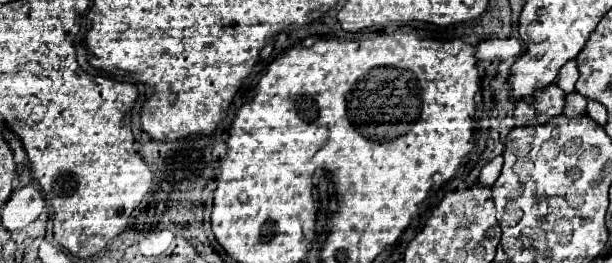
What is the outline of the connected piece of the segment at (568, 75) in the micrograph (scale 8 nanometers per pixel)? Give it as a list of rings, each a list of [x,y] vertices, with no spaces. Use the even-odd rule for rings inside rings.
[[[567,62],[567,66],[559,72],[559,82],[557,82],[557,86],[559,86],[565,94],[569,94],[569,92],[575,90],[577,76],[579,76],[579,70],[577,70],[575,62]]]

